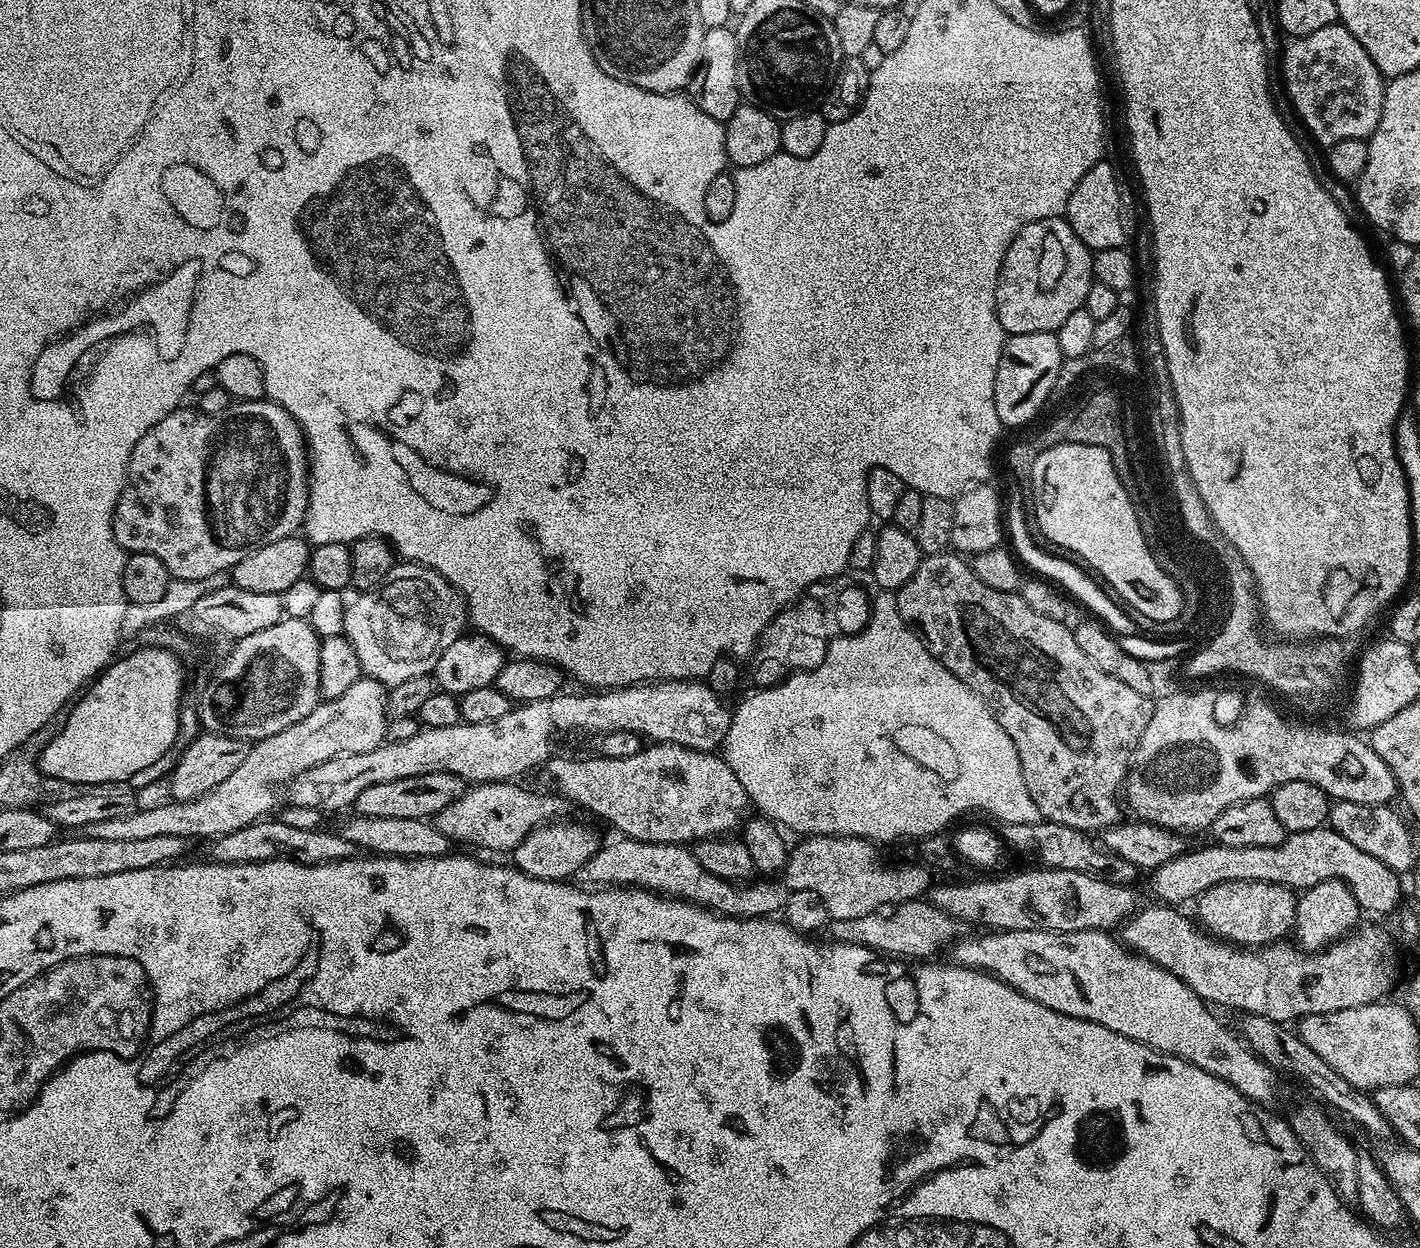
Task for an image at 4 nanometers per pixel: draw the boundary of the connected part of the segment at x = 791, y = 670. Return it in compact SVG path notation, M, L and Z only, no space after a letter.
M821 582L810 584L803 597L783 608L766 626L752 660L752 676L760 688L771 688L789 674L809 672L826 658L831 640L840 636L853 636L868 625L872 613L872 600L864 588L856 584Z

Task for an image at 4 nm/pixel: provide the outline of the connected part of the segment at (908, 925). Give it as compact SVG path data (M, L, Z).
M925 906L925 908L916 908L913 912L900 911L904 910L888 910L883 914L873 914L862 918L829 919L826 932L832 935L829 937L835 943L866 946L870 950L887 954L892 958L928 958L931 957L928 956L931 952L936 951L943 944L951 945L961 935L961 921L955 920L950 914L937 908Z

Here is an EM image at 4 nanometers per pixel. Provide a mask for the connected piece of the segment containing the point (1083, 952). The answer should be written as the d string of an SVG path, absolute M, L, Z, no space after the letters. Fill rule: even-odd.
M1095 928L1077 932L988 930L983 934L985 936L965 935L957 939L950 948L951 959L964 968L978 968L981 972L996 976L1026 998L1050 1010L1079 1020L1098 1022L1098 1026L1106 1026L1106 1030L1114 1030L1114 1034L1122 1034L1159 1052L1188 1060L1194 1066L1222 1078L1222 1082L1230 1082L1234 1090L1241 1092L1245 1100L1251 1100L1254 1104L1272 1106L1268 1104L1274 1103L1279 1098L1281 1077L1276 1069L1260 1059L1233 1029L1232 1033L1212 1013L1215 1011L1206 1001L1198 994L1194 994L1194 990L1186 986L1186 982L1182 982L1182 978L1170 974L1170 970L1150 962L1144 956L1139 956L1131 948L1125 948L1111 931Z

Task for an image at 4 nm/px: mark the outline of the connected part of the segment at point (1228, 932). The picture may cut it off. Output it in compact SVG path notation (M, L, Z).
M1222 882L1208 888L1198 898L1195 905L1199 923L1205 932L1241 948L1263 948L1265 944L1274 944L1285 939L1293 931L1296 922L1296 902L1298 896L1293 889L1278 886L1270 882Z

